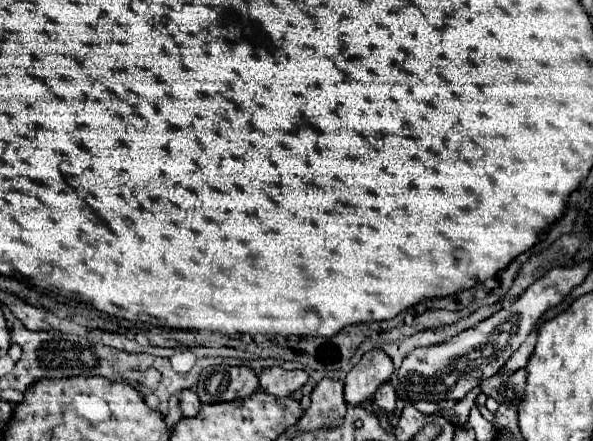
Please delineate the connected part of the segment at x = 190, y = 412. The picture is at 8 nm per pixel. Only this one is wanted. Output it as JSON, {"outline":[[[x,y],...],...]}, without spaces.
{"outline":[[[185,389],[179,393],[179,407],[185,417],[193,417],[199,411],[199,405],[201,401],[193,389]]]}

